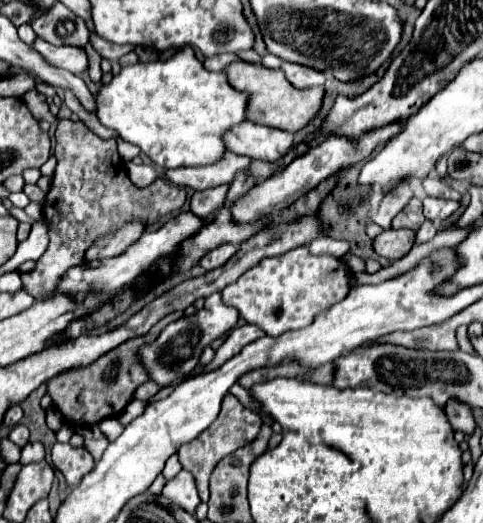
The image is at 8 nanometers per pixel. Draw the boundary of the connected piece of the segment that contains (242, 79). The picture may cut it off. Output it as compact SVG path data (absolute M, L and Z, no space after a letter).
M237 61L237 63L231 63L225 73L229 77L229 83L235 89L249 93L249 97L251 97L249 99L249 121L253 121L253 123L261 123L261 125L297 133L299 129L307 127L317 117L317 113L323 105L323 95L325 95L323 87L297 89L287 81L285 73L281 73L281 69L267 69L259 63Z

